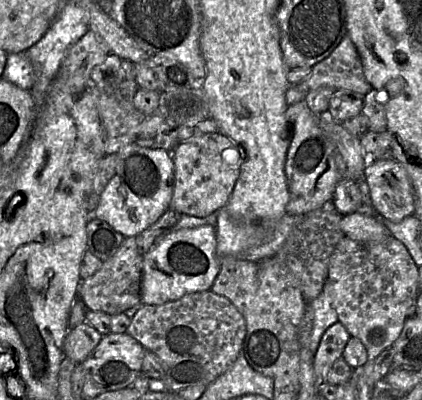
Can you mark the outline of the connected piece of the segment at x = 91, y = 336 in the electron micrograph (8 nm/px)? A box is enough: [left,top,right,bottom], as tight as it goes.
[63,322,102,364]

